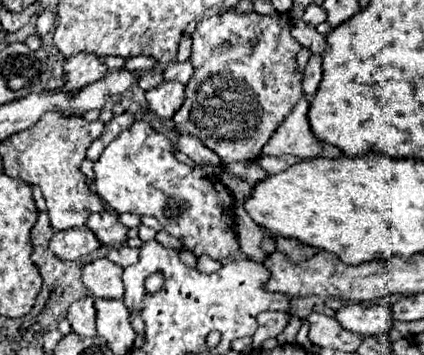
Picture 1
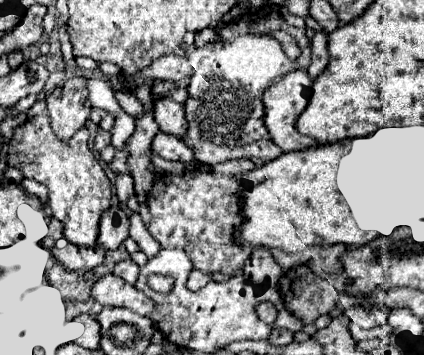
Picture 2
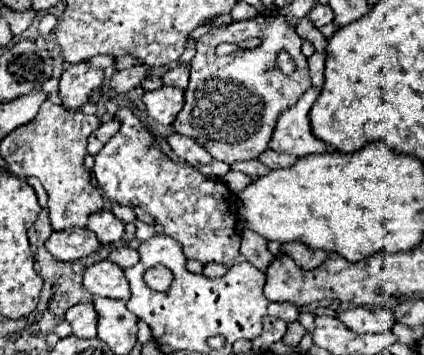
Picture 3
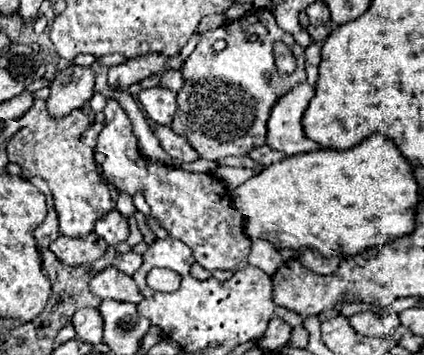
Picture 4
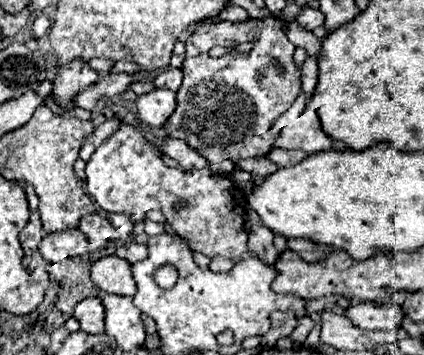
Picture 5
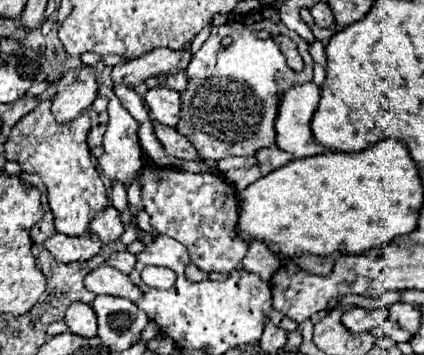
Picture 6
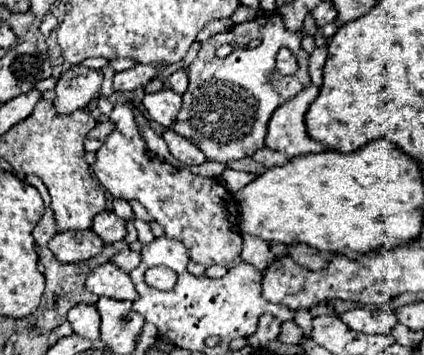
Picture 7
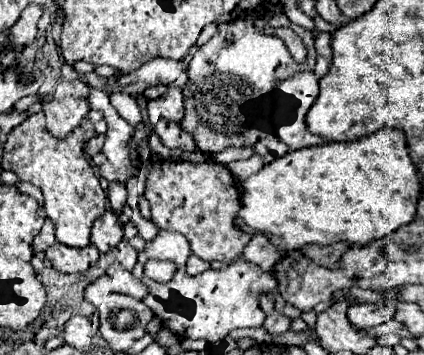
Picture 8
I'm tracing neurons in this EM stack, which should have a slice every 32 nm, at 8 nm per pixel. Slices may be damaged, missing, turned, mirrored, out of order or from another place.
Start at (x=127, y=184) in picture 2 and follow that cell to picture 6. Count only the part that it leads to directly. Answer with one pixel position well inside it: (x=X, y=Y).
(x=119, y=197)

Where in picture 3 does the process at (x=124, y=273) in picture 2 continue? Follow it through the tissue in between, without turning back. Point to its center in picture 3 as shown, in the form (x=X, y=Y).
(x=126, y=257)

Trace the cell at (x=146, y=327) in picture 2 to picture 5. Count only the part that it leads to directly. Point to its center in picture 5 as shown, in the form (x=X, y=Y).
(x=125, y=323)

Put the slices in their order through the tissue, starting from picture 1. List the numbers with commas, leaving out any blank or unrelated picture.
1, 5, 3, 7, 4, 6, 8, 2

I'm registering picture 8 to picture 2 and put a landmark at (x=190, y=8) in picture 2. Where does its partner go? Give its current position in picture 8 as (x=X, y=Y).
(x=192, y=21)

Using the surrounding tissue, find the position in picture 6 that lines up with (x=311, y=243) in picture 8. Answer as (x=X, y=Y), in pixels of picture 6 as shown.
(x=308, y=253)

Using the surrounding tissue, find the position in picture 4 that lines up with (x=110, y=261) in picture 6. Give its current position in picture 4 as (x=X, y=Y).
(x=116, y=265)

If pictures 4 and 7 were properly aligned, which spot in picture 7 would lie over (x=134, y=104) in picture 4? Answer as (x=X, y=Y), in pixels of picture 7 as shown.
(x=139, y=107)

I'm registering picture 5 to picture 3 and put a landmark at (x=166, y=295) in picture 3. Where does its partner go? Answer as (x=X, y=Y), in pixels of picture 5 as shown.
(x=174, y=291)

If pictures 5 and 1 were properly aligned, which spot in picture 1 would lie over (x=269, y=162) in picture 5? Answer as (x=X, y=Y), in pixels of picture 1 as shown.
(x=259, y=167)

